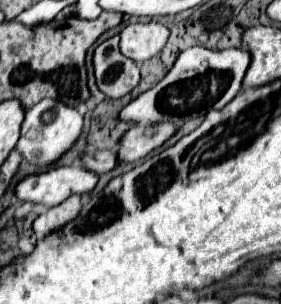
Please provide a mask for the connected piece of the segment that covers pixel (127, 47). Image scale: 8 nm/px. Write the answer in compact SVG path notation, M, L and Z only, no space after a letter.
M152 20L146 24L142 24L142 22L128 24L120 32L120 52L126 58L140 64L140 62L146 62L146 60L154 58L156 54L160 54L168 36L170 36L170 30L162 22Z

